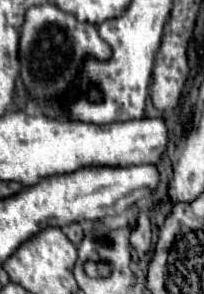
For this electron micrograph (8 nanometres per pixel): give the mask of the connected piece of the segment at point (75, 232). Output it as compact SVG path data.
M71 223L71 225L63 227L63 231L65 231L65 235L71 239L71 243L75 243L75 245L81 243L81 239L83 239L83 229L81 229L79 223Z

